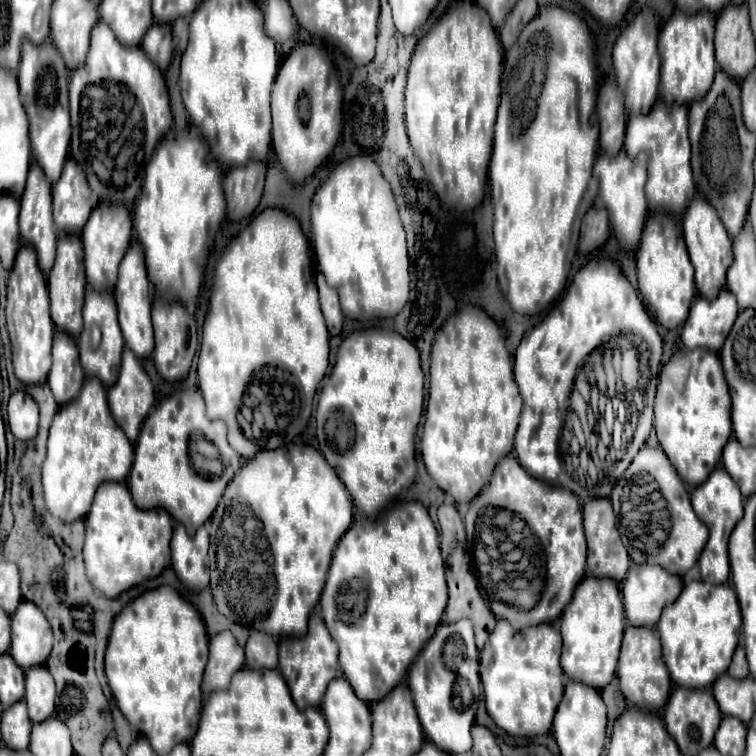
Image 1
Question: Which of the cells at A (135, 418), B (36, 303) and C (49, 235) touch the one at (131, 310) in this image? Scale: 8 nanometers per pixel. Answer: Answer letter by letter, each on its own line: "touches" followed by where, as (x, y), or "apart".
A: touches (133, 352)
B: apart
C: apart

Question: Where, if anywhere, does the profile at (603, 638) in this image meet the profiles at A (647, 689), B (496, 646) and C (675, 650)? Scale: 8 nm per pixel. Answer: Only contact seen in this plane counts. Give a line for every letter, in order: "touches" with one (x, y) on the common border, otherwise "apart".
A: touches (620, 649)
B: touches (560, 653)
C: apart

